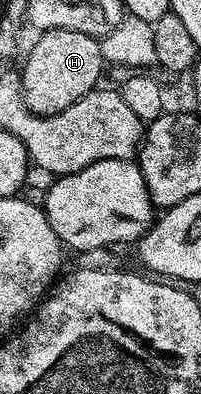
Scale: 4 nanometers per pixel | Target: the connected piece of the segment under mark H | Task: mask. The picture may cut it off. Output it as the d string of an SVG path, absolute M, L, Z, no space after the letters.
M48 29L38 36L39 40L30 48L30 53L26 56L26 61L20 67L22 96L29 112L36 112L43 116L51 116L57 112L62 112L72 102L76 102L84 94L93 92L99 87L98 78L102 74L104 61L101 54L100 43L95 37L88 34L77 33L66 29Z

